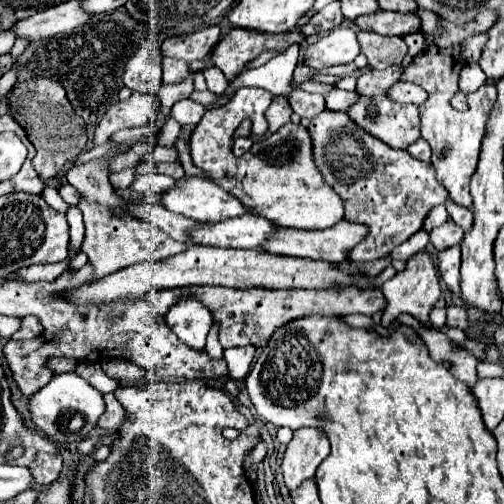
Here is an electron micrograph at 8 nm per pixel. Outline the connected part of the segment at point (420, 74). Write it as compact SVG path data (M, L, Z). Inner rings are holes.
M481 12L473 22L469 22L463 28L441 20L445 32L441 36L425 34L427 50L421 52L415 58L415 62L407 66L407 70L401 78L401 80L409 80L409 82L419 84L429 94L427 102L419 106L421 138L425 138L431 144L431 150L433 150L431 164L437 170L437 180L447 188L451 200L463 208L473 206L469 182L477 170L477 158L481 152L481 142L487 134L487 120L489 120L489 112L493 108L493 102L497 98L497 90L493 84L483 84L477 92L467 94L467 110L455 110L451 100L455 94L459 94L457 78L459 78L461 68L465 66L465 60L461 58L463 40L469 36L475 36L479 32L485 32L493 22L495 22L493 12Z

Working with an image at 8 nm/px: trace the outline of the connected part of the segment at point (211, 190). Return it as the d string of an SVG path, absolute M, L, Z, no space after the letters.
M185 176L179 182L181 186L165 192L161 204L191 220L221 222L249 212L233 194L227 194L215 182L193 176Z

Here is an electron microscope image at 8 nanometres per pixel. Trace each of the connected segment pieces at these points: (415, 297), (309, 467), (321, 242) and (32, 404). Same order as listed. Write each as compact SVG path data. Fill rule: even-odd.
M427 250L413 254L405 262L405 270L397 272L397 276L393 276L389 282L385 282L381 286L381 290L383 290L385 300L387 300L383 320L381 320L383 326L389 326L403 312L415 316L421 324L429 324L429 310L433 308L433 304L437 304L437 300L441 296L441 284L439 284L439 276L437 276L435 264L431 260L431 254Z
M301 428L293 434L283 456L283 476L289 492L311 480L319 464L329 456L329 440L319 430Z
M339 222L337 226L331 226L329 230L299 230L299 228L279 228L273 238L263 246L263 250L273 254L287 254L287 256L299 256L299 258L313 258L313 260L327 260L327 262L345 262L349 260L349 252L361 244L369 234L369 228L357 222Z
M67 372L53 376L43 390L33 394L29 400L29 408L31 408L33 424L39 430L43 430L47 438L67 444L87 438L97 428L97 420L105 412L105 402L103 402L103 394L95 390L89 382L85 382L73 372Z

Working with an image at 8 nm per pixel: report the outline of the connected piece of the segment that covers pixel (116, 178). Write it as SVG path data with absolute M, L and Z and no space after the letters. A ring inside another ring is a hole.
M127 168L127 170L123 170L123 172L117 172L117 174L111 174L111 184L115 186L115 188L127 188L131 182L133 182L133 170L135 168Z

